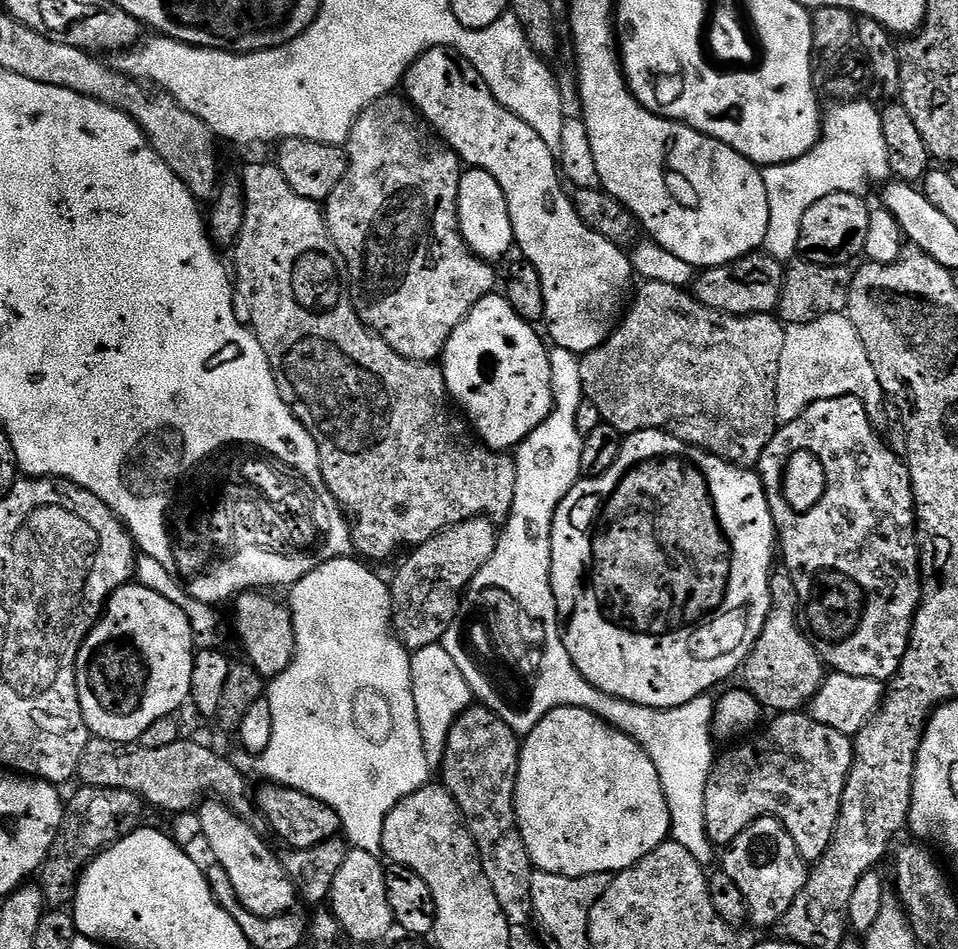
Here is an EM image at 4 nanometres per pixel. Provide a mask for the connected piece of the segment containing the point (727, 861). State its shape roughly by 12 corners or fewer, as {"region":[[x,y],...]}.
{"region":[[759,816],[722,870],[749,921],[771,929],[806,886],[809,861],[780,821]]}

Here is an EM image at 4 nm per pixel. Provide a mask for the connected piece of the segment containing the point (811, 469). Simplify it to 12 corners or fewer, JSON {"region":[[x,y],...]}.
{"region":[[853,396],[760,459],[800,626],[887,682],[920,605],[910,470]]}

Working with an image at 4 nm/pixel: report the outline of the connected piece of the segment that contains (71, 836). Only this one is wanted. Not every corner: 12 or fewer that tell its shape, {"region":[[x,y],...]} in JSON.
{"region":[[87,786],[67,797],[38,882],[68,906],[95,856],[141,827],[145,800]]}

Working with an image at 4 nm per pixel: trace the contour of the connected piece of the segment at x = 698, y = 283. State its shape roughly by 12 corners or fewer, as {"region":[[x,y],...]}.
{"region":[[769,252],[703,269],[690,291],[727,316],[780,307],[785,265]]}

